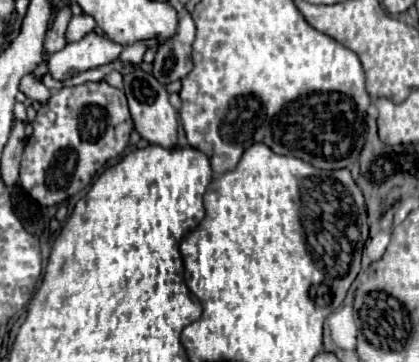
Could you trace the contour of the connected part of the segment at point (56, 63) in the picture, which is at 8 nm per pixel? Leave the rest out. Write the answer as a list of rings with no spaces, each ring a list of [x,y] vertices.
[[[89,32],[83,40],[67,44],[63,50],[55,52],[49,58],[49,72],[55,80],[65,80],[77,72],[115,62],[123,50],[125,46],[109,40],[105,34]]]

